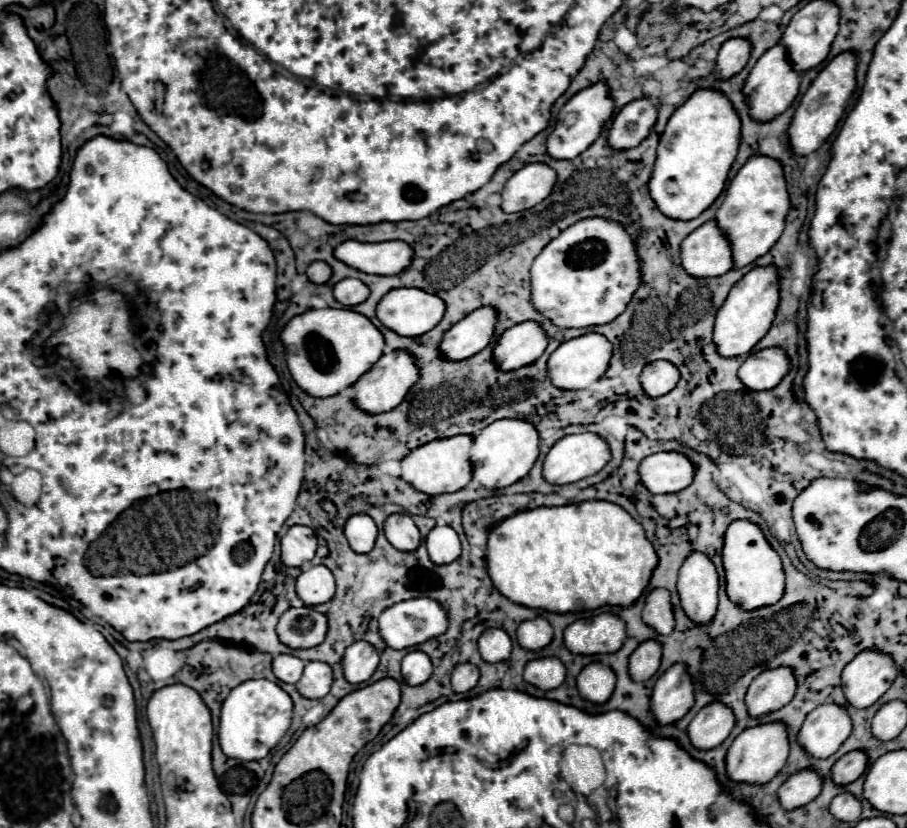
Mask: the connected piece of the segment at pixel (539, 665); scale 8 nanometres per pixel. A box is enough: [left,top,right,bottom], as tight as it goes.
[523,657,565,691]

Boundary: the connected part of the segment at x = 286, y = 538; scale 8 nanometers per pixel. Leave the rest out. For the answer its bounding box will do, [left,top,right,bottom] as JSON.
[281,525,317,567]

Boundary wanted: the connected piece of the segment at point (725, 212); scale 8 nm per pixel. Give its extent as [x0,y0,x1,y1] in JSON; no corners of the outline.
[715,157,789,269]

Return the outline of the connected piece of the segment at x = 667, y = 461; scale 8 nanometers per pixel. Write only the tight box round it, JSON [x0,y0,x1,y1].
[639,453,695,493]

